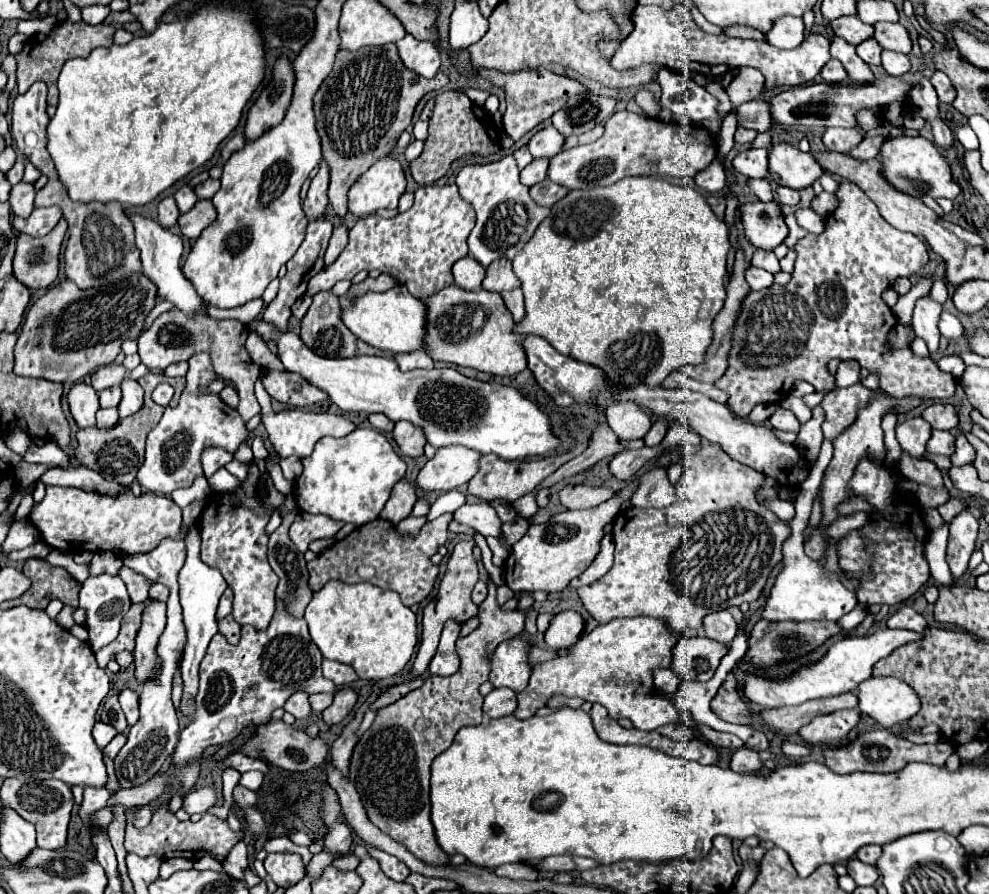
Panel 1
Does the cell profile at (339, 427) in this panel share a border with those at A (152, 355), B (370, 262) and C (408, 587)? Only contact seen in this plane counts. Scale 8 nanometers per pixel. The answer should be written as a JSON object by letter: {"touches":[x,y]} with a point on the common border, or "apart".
{"A":{"touches":[254,392]},"B":"apart","C":"apart"}

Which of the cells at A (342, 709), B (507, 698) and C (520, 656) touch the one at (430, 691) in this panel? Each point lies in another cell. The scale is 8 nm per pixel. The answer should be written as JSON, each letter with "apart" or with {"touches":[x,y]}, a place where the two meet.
{"A":"apart","B":{"touches":[482,707]},"C":{"touches":[493,653]}}

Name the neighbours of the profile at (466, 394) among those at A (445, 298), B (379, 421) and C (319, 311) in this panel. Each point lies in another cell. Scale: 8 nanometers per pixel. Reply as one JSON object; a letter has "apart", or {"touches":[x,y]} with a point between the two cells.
{"A":{"touches":[446,364]},"B":{"touches":[383,413]},"C":{"touches":[340,357]}}

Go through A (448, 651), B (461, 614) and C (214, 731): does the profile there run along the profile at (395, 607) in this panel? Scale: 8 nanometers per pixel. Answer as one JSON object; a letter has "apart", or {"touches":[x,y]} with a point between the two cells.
{"A":"apart","B":{"touches":[416,647]},"C":{"touches":[311,637]}}

